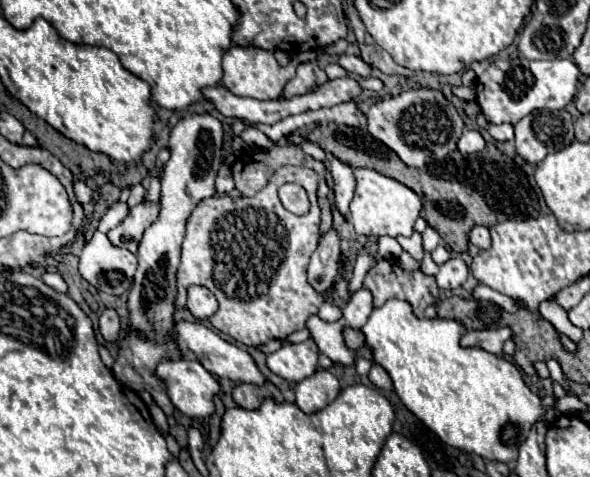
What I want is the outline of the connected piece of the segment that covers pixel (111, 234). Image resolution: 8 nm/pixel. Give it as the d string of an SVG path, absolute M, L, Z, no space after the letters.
M142 201L134 209L130 209L128 217L106 233L110 243L136 253L140 237L144 235L144 229L148 229L148 225L152 225L152 221L156 221L156 209L158 209L158 203L150 205L146 201Z

